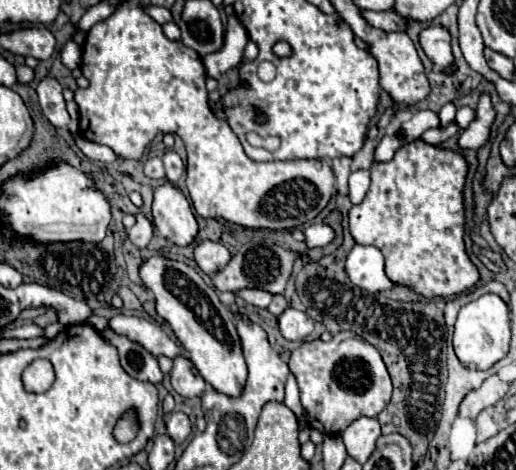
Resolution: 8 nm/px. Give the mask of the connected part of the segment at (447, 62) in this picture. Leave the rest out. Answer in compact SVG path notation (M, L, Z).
M426 26L420 36L420 46L426 52L426 56L432 60L432 64L436 64L442 72L452 74L456 70L454 64L454 54L452 54L452 36L448 32L448 28L444 26Z

